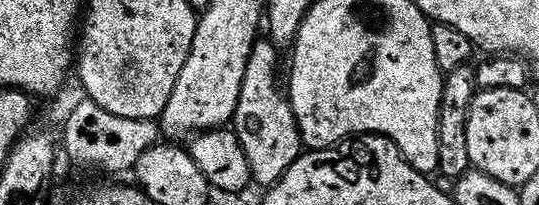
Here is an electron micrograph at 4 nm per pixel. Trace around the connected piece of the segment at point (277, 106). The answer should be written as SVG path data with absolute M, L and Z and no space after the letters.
M256 42L255 50L251 52L233 120L233 130L238 135L239 144L243 146L251 166L251 178L256 184L259 182L263 189L274 187L301 154L299 127L295 123L295 114L291 111L291 101L281 83L279 87L279 67L275 64L276 48L270 42L267 43Z

